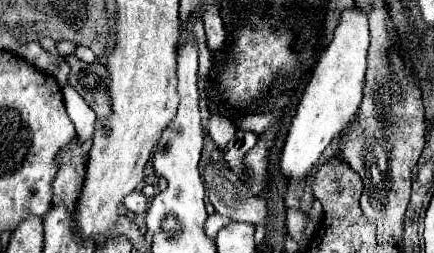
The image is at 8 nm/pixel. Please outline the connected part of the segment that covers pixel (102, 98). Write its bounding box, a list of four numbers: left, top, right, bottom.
[64,54,110,118]

